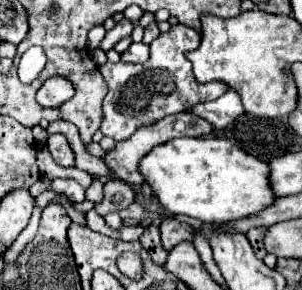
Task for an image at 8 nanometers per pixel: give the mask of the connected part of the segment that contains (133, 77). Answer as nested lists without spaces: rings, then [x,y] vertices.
[[[173,25],[171,31],[161,33],[151,43],[151,57],[143,65],[133,63],[105,63],[99,67],[103,79],[109,85],[109,93],[103,99],[103,113],[105,119],[101,123],[103,135],[125,141],[129,139],[137,129],[151,125],[167,115],[189,111],[191,105],[213,101],[229,91],[229,85],[219,81],[209,81],[205,85],[197,83],[191,71],[189,61],[185,59],[185,51],[193,51],[199,47],[199,33],[185,27],[185,25]]]

